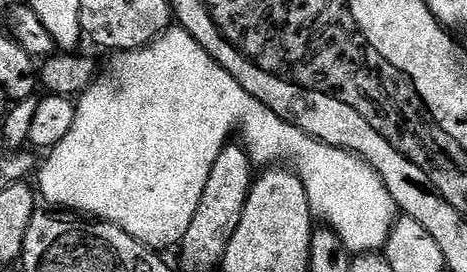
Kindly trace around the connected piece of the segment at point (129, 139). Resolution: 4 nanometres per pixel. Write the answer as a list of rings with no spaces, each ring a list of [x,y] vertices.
[[[172,27],[163,36],[158,37],[151,44],[143,46],[142,49],[119,51],[112,57],[115,58],[108,63],[107,70],[104,73],[102,70],[92,81],[90,87],[85,92],[80,93],[75,101],[75,118],[69,135],[65,135],[65,139],[61,139],[61,143],[57,143],[57,147],[46,154],[47,162],[44,165],[42,162],[38,166],[37,193],[42,200],[44,197],[51,205],[60,205],[63,209],[76,209],[79,212],[76,214],[107,221],[110,225],[121,227],[130,237],[137,239],[148,249],[164,251],[163,249],[169,248],[170,245],[178,246],[182,242],[185,231],[189,231],[189,223],[193,223],[193,214],[197,212],[197,203],[201,203],[201,195],[205,195],[205,183],[209,179],[209,171],[213,171],[213,163],[217,163],[217,155],[221,155],[223,146],[232,140],[231,132],[234,129],[239,129],[240,135],[243,136],[241,138],[242,144],[251,154],[251,160],[256,166],[271,167],[276,163],[293,163],[295,174],[301,179],[301,183],[305,183],[305,191],[309,195],[309,207],[312,214],[318,220],[320,217],[323,220],[320,222],[326,228],[337,231],[337,235],[341,237],[341,243],[345,243],[345,247],[352,255],[377,253],[386,246],[391,229],[397,220],[397,206],[389,195],[379,172],[368,161],[364,161],[355,153],[351,153],[347,149],[326,145],[324,141],[318,141],[316,137],[301,132],[297,126],[281,120],[273,111],[269,111],[257,99],[253,99],[253,95],[249,95],[249,91],[245,91],[245,87],[241,87],[241,83],[237,83],[237,79],[233,79],[233,75],[229,75],[229,71],[225,71],[203,50],[201,43],[197,43],[197,39],[193,39],[193,35],[189,35],[189,31],[185,31],[181,27]]]

